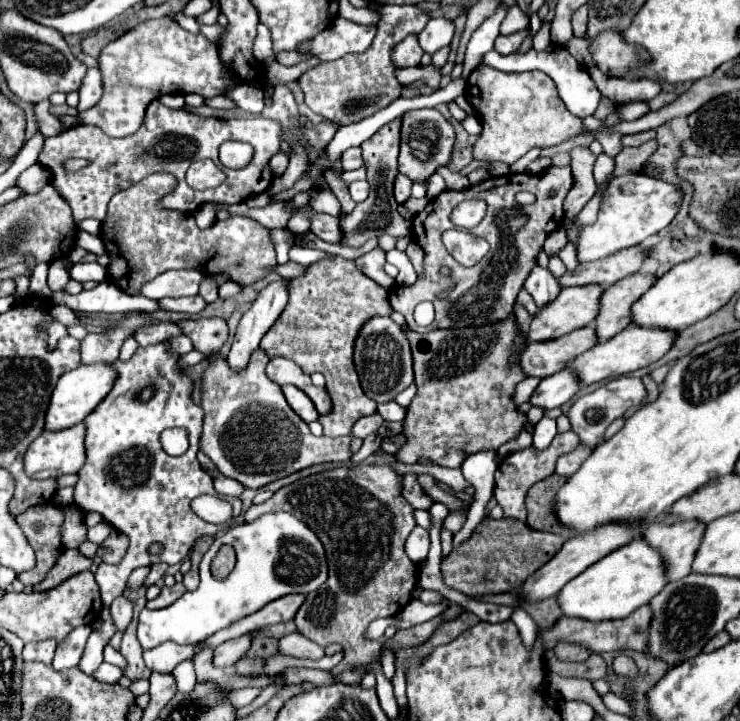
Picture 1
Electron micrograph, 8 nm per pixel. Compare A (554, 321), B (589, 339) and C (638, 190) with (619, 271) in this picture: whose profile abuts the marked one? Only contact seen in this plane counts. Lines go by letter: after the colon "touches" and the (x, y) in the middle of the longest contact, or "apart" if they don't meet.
A: touches (584, 285)
B: apart
C: touches (615, 252)

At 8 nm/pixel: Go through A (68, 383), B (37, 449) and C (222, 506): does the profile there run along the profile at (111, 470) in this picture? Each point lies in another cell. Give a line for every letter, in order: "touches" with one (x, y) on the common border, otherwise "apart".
A: touches (108, 393)
B: touches (84, 446)
C: touches (201, 517)

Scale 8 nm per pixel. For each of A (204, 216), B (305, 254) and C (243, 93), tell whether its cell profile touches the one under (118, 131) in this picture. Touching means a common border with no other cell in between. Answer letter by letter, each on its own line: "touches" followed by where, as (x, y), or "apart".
A: apart
B: apart
C: touches (229, 86)

